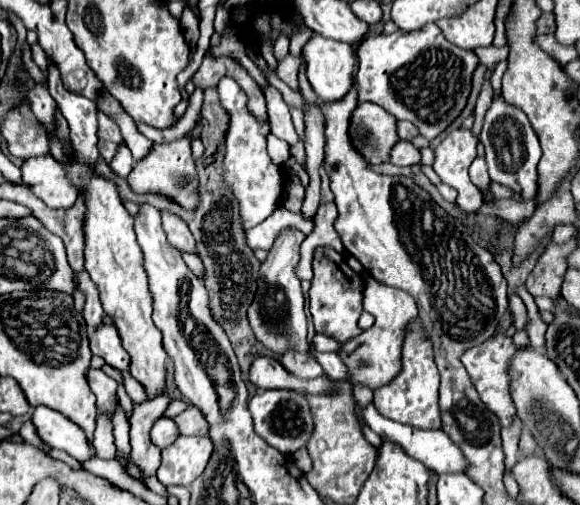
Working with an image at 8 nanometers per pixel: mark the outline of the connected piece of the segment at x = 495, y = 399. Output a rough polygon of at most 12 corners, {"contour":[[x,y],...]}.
{"contour":[[494,335],[462,355],[480,399],[502,427],[516,413],[508,391],[512,339]]}

